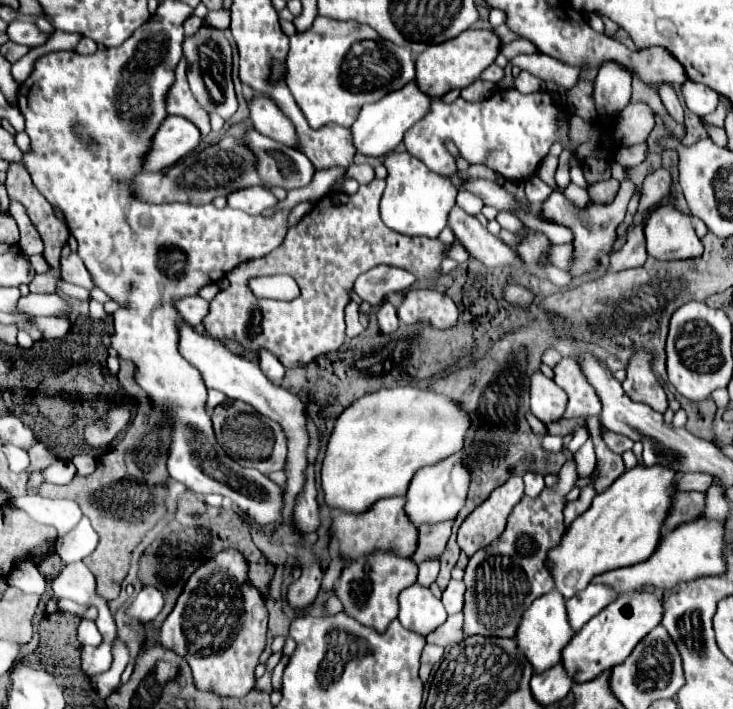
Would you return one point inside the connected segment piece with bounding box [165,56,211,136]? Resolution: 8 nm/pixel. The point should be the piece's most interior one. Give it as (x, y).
(179, 100)

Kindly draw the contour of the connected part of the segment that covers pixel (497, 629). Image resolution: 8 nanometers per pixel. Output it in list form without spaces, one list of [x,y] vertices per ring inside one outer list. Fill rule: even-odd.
[[[575,460],[565,462],[561,474],[565,474],[565,478],[559,478],[553,488],[545,488],[537,498],[523,496],[509,514],[505,532],[495,542],[481,548],[479,552],[475,552],[475,556],[469,558],[469,564],[465,568],[467,592],[463,608],[463,630],[467,636],[515,636],[515,624],[519,624],[523,610],[527,610],[527,606],[531,606],[535,598],[553,590],[551,574],[547,574],[545,560],[547,550],[559,544],[559,538],[565,530],[563,506],[567,492],[577,482]]]

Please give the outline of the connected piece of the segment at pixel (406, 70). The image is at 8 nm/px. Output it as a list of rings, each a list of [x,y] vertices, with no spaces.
[[[317,16],[309,30],[291,36],[287,86],[311,128],[319,130],[331,122],[349,128],[365,104],[381,100],[413,78],[415,58],[411,50],[389,42],[387,56],[387,40],[369,26]]]

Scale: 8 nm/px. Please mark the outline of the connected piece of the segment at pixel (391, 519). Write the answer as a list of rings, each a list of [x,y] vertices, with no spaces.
[[[385,498],[375,502],[367,514],[343,514],[337,512],[331,524],[331,536],[339,542],[339,556],[349,564],[361,556],[367,556],[375,550],[391,550],[397,556],[411,556],[417,548],[417,528],[407,522],[403,514],[405,498]]]

